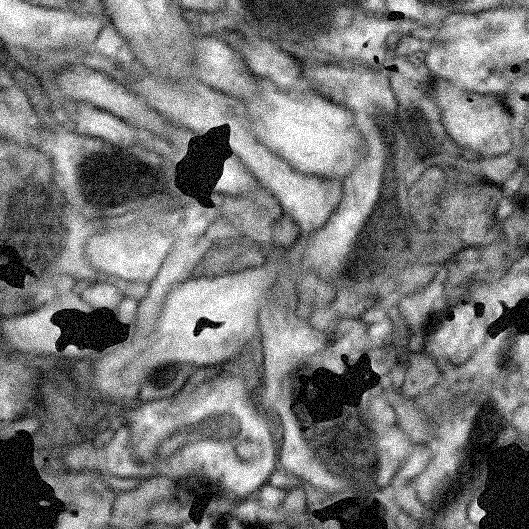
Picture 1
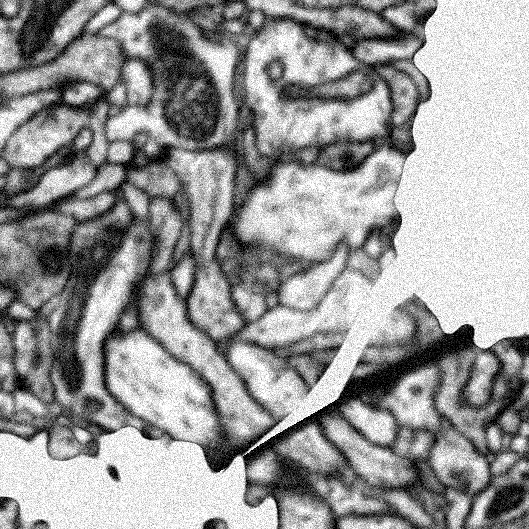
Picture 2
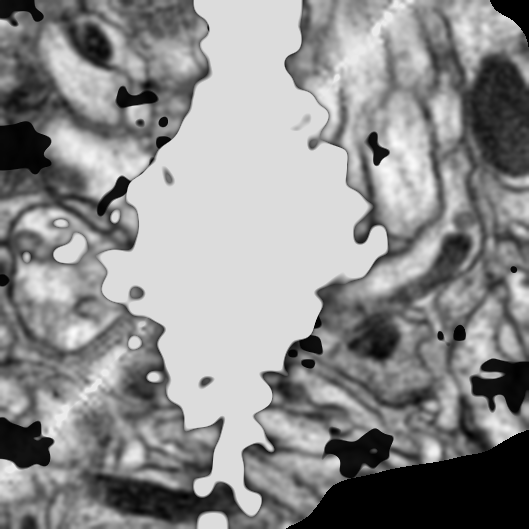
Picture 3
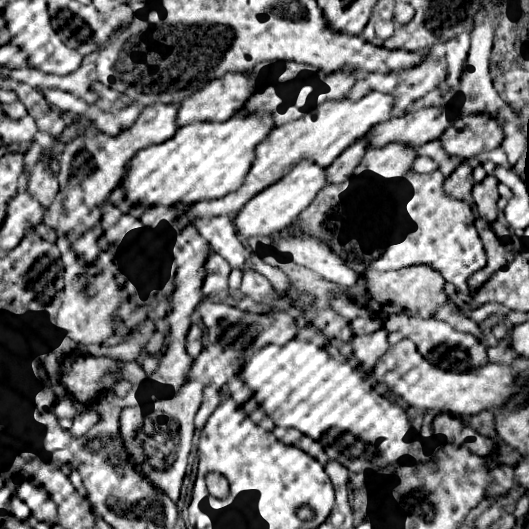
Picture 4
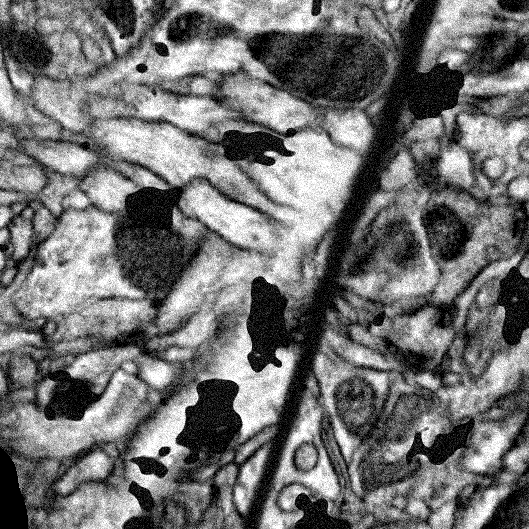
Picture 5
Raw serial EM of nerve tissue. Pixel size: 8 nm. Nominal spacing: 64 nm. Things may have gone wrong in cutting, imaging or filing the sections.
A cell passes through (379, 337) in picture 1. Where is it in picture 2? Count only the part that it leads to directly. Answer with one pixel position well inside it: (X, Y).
(118, 151)

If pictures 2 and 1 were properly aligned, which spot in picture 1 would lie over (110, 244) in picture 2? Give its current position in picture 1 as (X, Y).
(368, 245)

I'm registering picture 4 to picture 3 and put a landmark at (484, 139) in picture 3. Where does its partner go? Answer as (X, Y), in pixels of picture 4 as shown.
(162, 85)

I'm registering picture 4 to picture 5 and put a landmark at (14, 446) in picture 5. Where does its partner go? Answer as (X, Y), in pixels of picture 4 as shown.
(520, 401)

